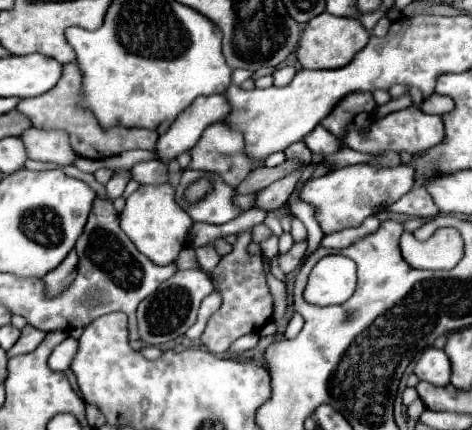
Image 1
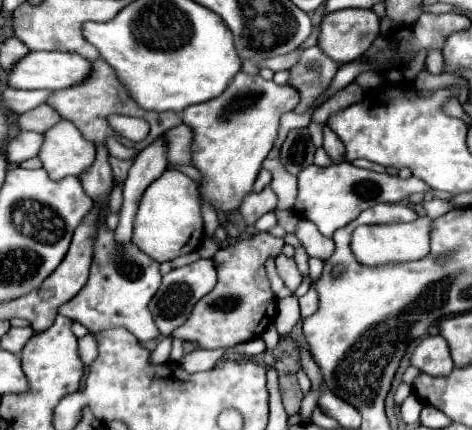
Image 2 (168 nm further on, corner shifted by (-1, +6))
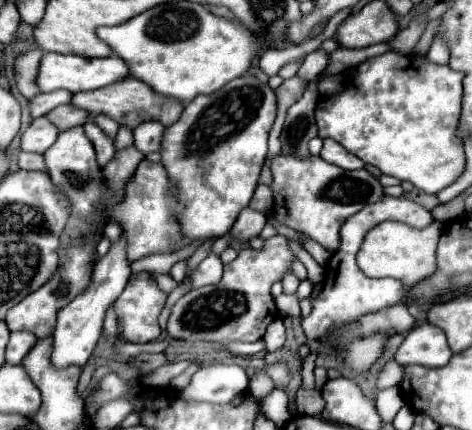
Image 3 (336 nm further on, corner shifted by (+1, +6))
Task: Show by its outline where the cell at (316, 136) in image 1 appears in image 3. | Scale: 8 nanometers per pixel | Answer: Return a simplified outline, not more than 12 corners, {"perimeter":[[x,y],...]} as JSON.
{"perimeter":[[333,140],[323,142],[321,158],[343,170],[365,166],[361,158]]}

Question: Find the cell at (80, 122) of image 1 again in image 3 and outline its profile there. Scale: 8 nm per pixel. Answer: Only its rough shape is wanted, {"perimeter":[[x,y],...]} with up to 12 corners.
{"perimeter":[[131,76],[75,94],[73,106],[121,126],[179,120],[185,104]]}

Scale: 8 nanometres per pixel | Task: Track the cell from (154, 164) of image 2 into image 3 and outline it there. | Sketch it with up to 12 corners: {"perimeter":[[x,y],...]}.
{"perimeter":[[125,238],[57,316],[51,364],[85,368],[131,276]]}

